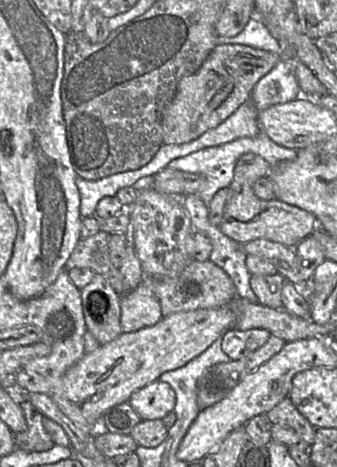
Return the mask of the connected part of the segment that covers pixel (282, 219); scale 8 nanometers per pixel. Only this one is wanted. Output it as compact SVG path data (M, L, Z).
M246 153L238 159L219 229L241 245L255 239L267 239L294 248L300 241L312 235L317 228L317 219L312 213L276 198L264 201L256 197L253 185L260 177L267 176L269 171L268 162L255 153Z

